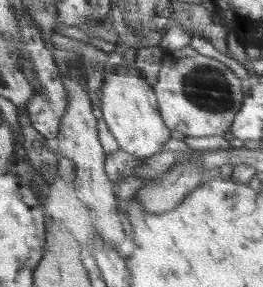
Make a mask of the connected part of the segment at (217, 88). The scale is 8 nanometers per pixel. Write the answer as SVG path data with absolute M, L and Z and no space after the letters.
M191 45L165 57L159 83L155 85L166 123L171 129L194 138L225 136L232 130L246 99L243 80L231 67L197 53Z

